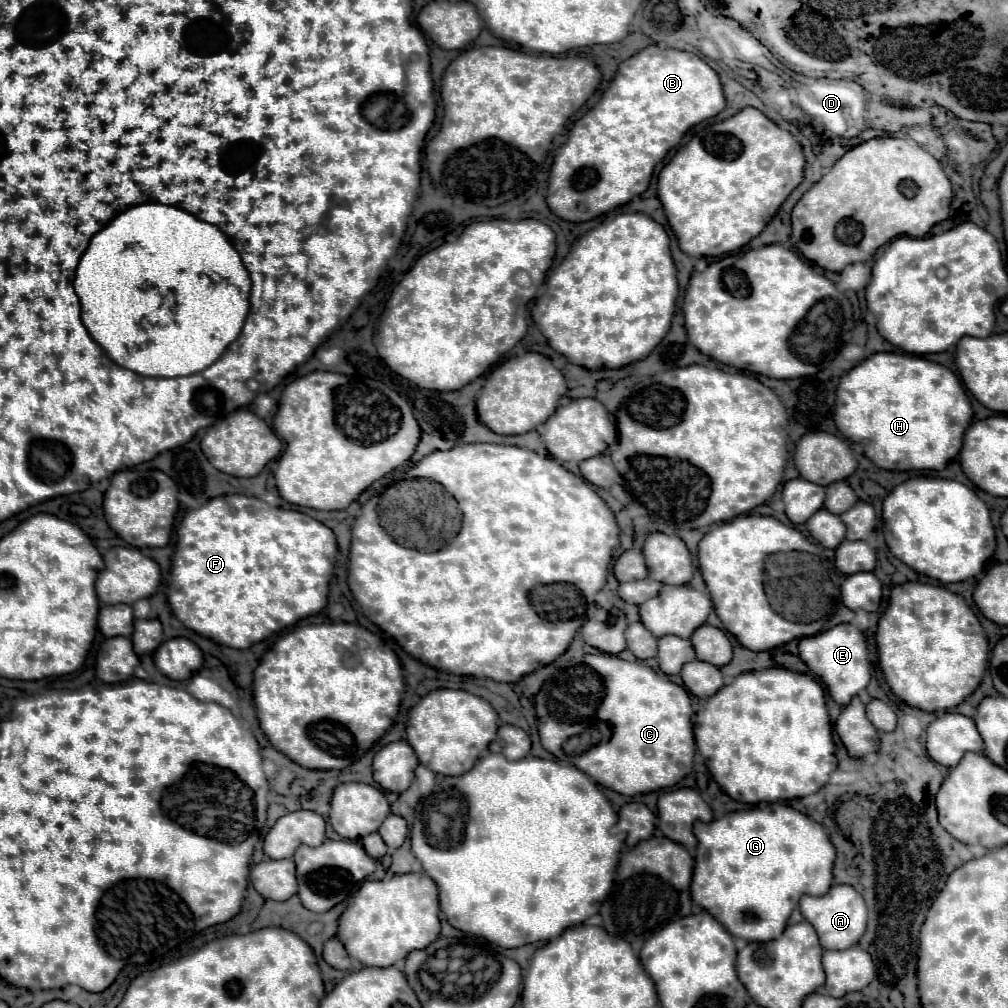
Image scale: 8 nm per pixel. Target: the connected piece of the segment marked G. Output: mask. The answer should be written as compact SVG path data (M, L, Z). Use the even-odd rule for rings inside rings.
M760 803L760 806L748 810L730 812L708 824L697 821L694 834L698 838L698 846L692 900L716 916L716 920L720 920L720 924L724 924L724 928L728 928L728 932L736 938L744 938L748 942L768 942L780 938L792 910L800 902L800 896L822 896L832 886L836 848L824 826L785 803Z

